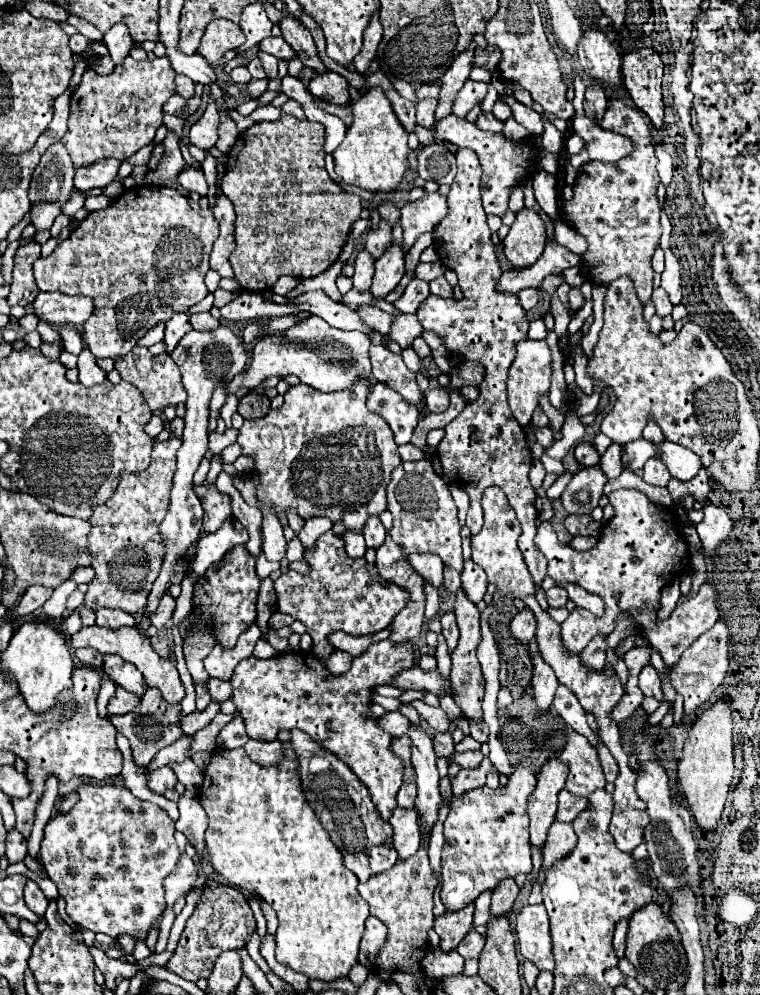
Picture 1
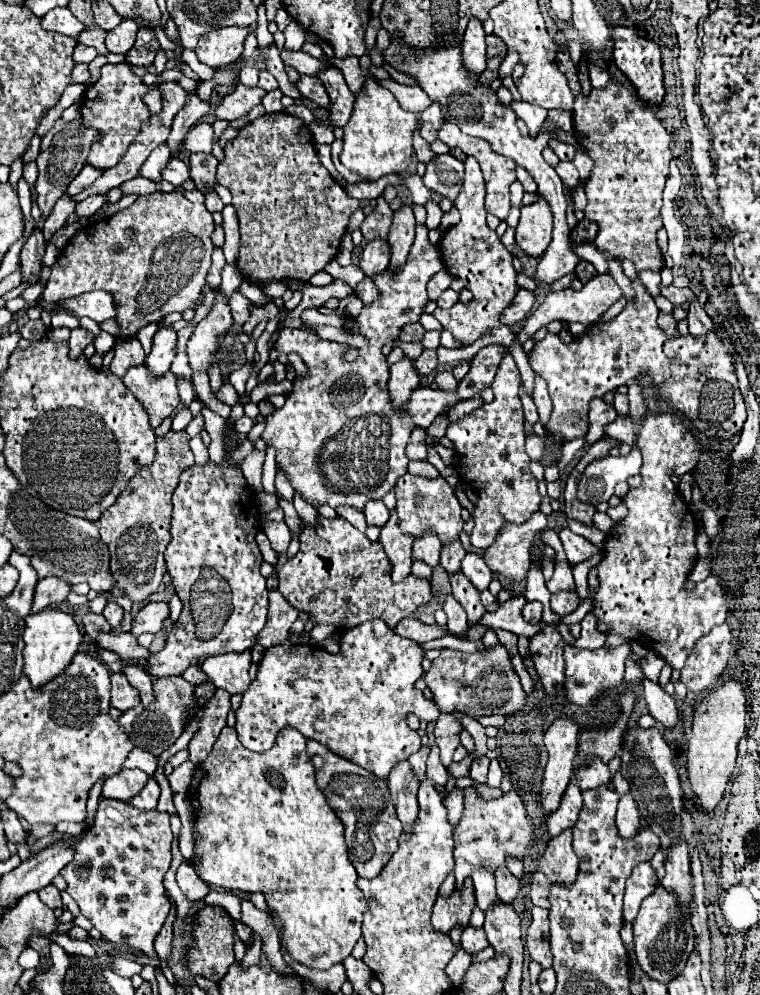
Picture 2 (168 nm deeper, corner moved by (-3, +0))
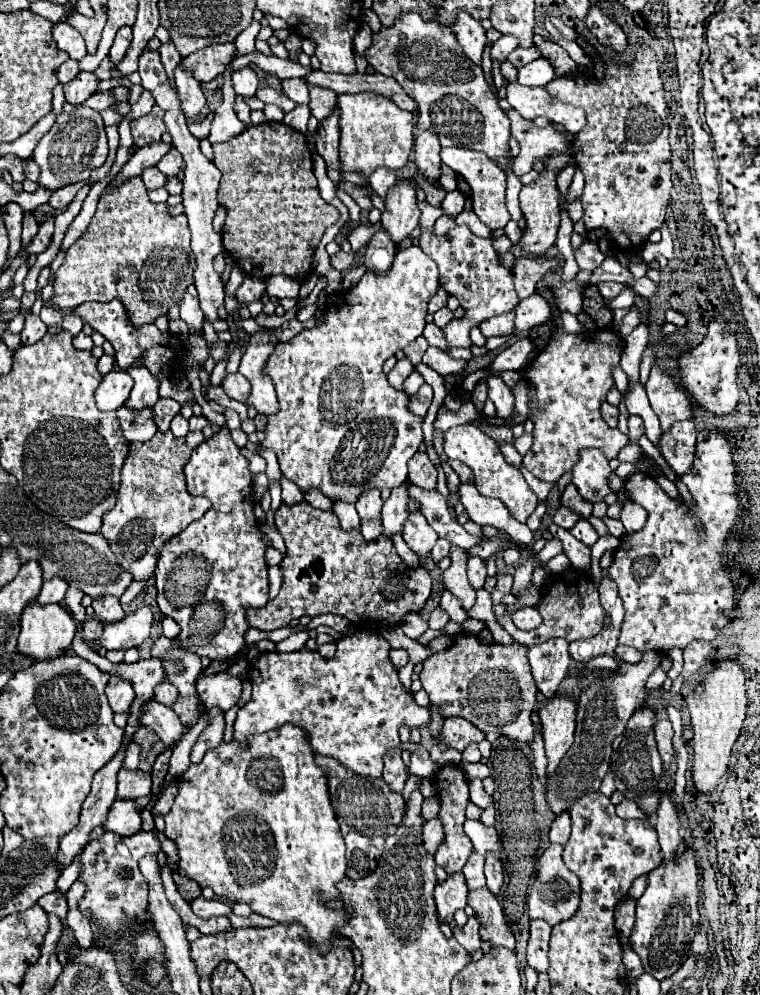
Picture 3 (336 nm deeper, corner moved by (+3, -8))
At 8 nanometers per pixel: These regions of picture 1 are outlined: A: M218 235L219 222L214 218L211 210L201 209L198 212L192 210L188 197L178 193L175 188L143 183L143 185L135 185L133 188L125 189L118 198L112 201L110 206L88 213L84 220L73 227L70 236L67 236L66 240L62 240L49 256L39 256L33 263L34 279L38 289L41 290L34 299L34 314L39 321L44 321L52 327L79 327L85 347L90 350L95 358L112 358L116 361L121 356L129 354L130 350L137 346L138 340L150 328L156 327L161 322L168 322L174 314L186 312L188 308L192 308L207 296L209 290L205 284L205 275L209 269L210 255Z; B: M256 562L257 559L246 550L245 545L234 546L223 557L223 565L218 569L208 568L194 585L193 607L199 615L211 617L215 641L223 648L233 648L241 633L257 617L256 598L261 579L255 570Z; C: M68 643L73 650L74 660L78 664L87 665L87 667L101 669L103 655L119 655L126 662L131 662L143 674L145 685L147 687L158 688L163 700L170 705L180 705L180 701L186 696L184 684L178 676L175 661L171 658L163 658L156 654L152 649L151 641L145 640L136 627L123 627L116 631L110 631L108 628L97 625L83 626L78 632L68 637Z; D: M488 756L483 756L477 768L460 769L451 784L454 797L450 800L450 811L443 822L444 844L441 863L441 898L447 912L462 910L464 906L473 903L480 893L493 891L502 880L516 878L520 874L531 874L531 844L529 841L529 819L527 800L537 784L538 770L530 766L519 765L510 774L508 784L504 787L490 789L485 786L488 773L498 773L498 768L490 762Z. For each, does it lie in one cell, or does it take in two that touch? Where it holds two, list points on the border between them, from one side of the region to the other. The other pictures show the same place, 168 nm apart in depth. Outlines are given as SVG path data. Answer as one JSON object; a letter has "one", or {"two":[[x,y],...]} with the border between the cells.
{"A":{"two":[[41,291],[58,290],[69,294],[87,295],[93,302],[93,309],[80,328]]},"B":"one","C":{"two":[[73,650],[79,647],[90,646],[103,654]]},"D":{"two":[[484,785],[469,790],[454,797]]}}

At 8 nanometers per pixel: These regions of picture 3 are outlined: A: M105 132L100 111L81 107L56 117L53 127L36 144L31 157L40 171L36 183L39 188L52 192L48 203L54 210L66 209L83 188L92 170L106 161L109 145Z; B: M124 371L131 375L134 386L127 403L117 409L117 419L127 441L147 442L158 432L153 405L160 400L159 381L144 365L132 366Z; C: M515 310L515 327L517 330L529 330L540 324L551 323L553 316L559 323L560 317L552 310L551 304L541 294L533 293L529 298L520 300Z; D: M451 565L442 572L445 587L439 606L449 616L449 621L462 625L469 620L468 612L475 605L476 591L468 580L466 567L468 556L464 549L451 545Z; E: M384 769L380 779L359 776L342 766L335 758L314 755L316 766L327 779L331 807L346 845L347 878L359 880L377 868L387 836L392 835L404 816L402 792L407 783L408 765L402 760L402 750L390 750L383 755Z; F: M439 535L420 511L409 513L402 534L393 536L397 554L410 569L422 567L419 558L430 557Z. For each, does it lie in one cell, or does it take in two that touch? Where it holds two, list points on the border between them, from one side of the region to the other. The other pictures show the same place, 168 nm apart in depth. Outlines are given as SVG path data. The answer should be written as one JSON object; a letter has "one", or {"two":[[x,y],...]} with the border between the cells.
{"A":{"two":[[83,182],[69,183],[59,187],[52,193]]},"B":{"two":[[125,405],[130,408],[142,408],[147,404],[152,405]]},"C":"one","D":{"two":[[445,589],[458,601],[467,613]]},"E":{"two":[[382,777],[392,791],[401,795]]},"F":{"two":[[402,534],[401,537],[406,545],[419,557]]}}

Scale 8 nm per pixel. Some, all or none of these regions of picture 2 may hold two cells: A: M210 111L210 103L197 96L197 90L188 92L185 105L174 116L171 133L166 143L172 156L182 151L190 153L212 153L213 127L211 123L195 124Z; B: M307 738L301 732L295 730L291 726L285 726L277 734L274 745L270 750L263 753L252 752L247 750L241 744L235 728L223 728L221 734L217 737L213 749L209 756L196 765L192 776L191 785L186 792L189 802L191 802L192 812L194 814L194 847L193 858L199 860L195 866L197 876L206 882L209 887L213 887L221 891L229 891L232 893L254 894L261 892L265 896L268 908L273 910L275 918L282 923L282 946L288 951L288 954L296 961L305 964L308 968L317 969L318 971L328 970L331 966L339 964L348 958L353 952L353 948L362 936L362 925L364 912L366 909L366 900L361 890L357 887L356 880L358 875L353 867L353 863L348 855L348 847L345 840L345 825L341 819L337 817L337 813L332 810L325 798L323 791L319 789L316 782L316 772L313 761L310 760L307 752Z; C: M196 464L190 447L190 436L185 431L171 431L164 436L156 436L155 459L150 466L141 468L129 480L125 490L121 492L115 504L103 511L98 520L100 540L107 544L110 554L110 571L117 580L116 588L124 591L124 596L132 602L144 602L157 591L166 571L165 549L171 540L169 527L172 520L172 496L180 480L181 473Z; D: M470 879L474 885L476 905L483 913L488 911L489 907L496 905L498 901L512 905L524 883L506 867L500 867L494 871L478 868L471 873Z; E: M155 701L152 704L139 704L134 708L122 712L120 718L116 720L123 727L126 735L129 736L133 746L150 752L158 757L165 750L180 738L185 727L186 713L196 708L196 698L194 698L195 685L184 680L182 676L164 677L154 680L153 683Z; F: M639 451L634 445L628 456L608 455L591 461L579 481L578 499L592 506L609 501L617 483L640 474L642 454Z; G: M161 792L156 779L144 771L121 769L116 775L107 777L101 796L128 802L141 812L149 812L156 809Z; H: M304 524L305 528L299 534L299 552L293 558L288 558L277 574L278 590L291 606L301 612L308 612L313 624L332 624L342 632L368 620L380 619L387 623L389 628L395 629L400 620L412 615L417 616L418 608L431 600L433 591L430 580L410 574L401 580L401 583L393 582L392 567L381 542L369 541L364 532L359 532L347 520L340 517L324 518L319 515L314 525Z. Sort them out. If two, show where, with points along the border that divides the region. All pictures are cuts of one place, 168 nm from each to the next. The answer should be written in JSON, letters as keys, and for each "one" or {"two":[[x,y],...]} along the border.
{"A":{"two":[[195,125],[190,128],[180,142],[177,148],[178,152]]},"B":"one","C":"one","D":{"two":[[494,871],[495,893],[498,900]]},"E":"one","F":"one","G":{"two":[[150,777],[147,783],[127,801]]},"H":"one"}

